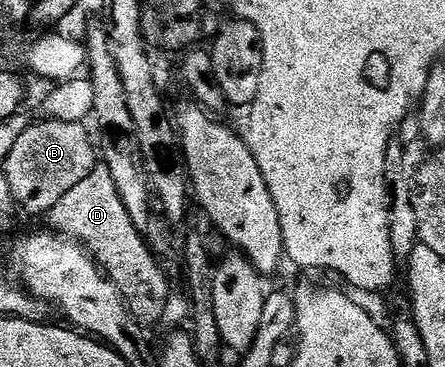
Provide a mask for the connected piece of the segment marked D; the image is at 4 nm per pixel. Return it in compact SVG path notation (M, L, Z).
M98 164L93 168L91 174L87 174L82 182L73 186L55 204L52 210L47 214L49 225L56 233L68 237L71 234L81 236L83 240L89 242L91 248L99 254L103 264L111 275L113 285L120 290L120 294L126 300L126 307L130 315L142 325L150 326L165 316L165 307L169 304L169 280L165 277L165 272L160 268L156 261L156 255L150 251L149 245L145 243L142 236L134 228L130 215L123 207L122 199L119 198L119 192L115 189L115 180L111 177L109 166Z

